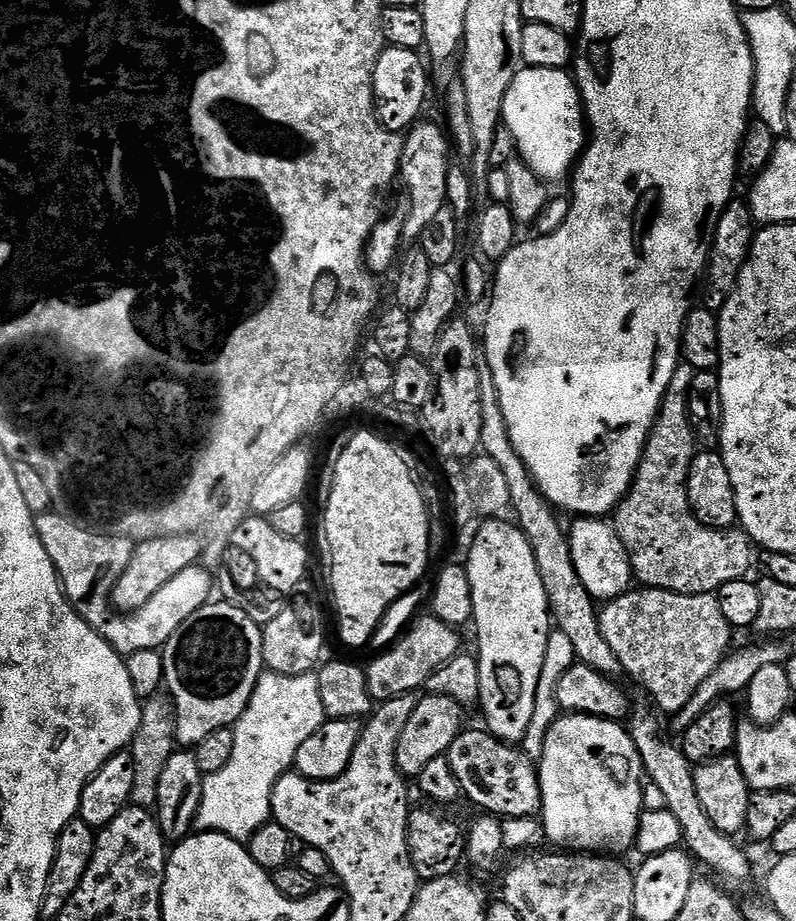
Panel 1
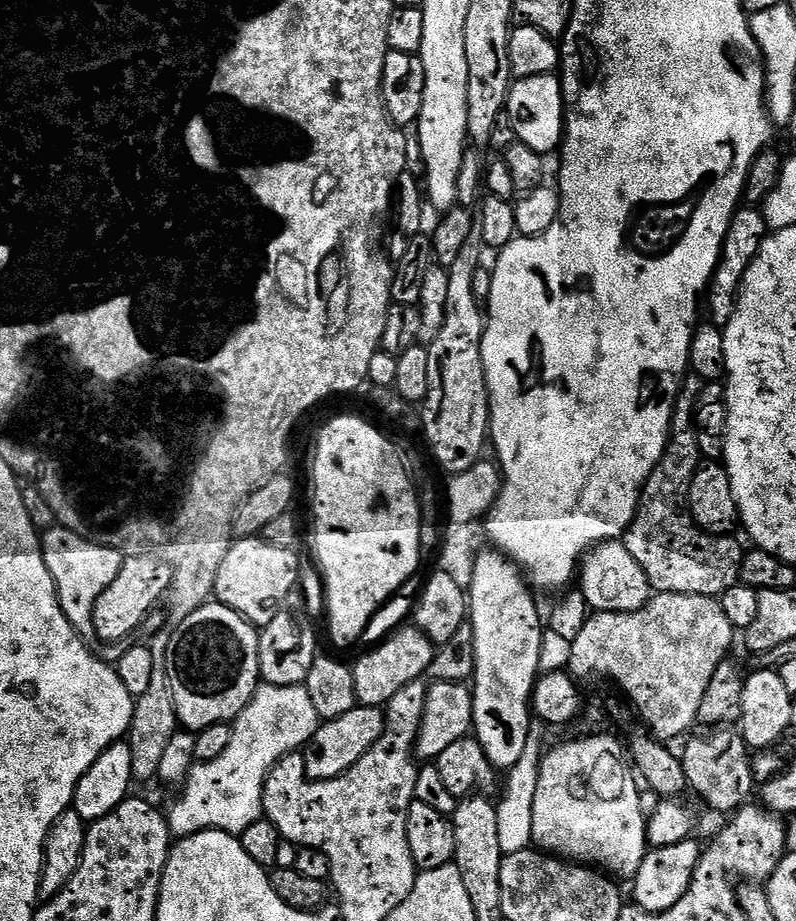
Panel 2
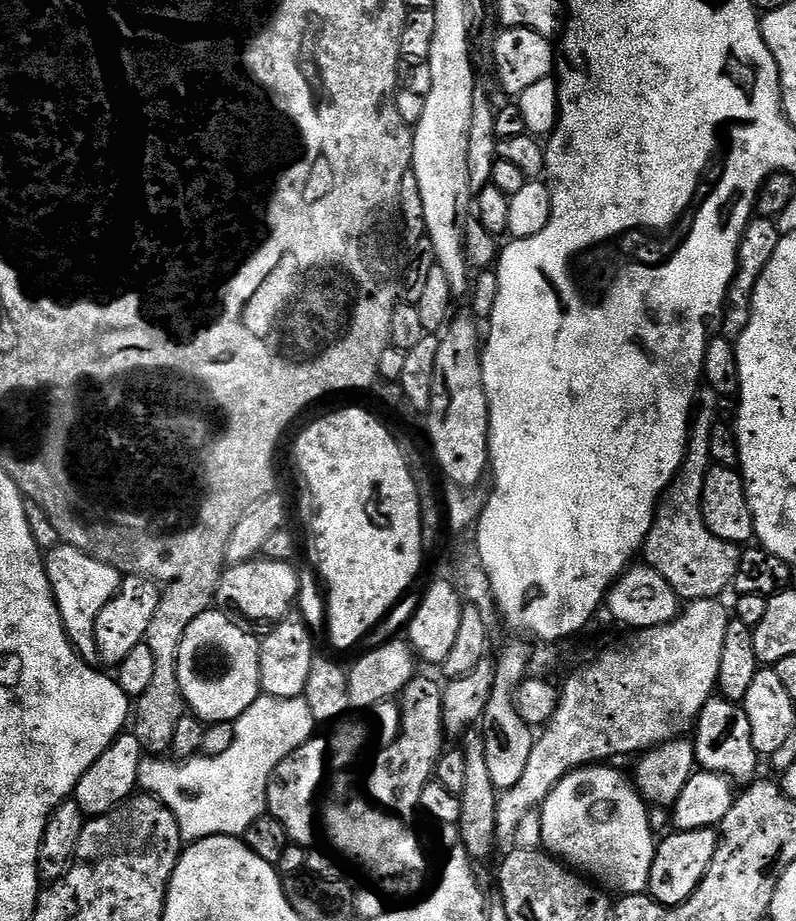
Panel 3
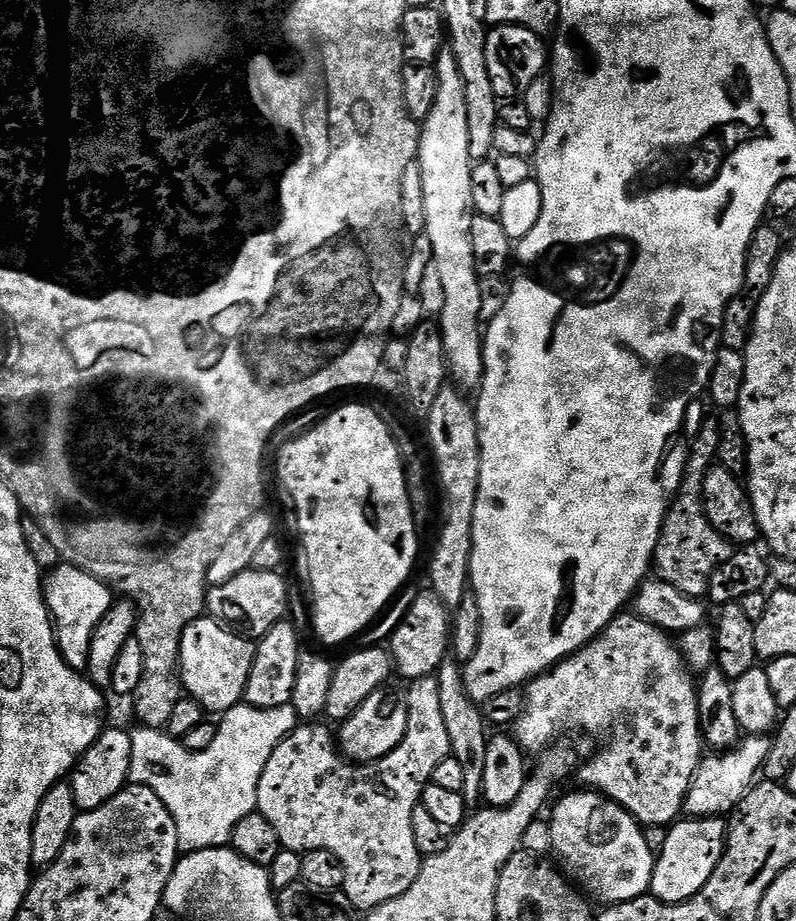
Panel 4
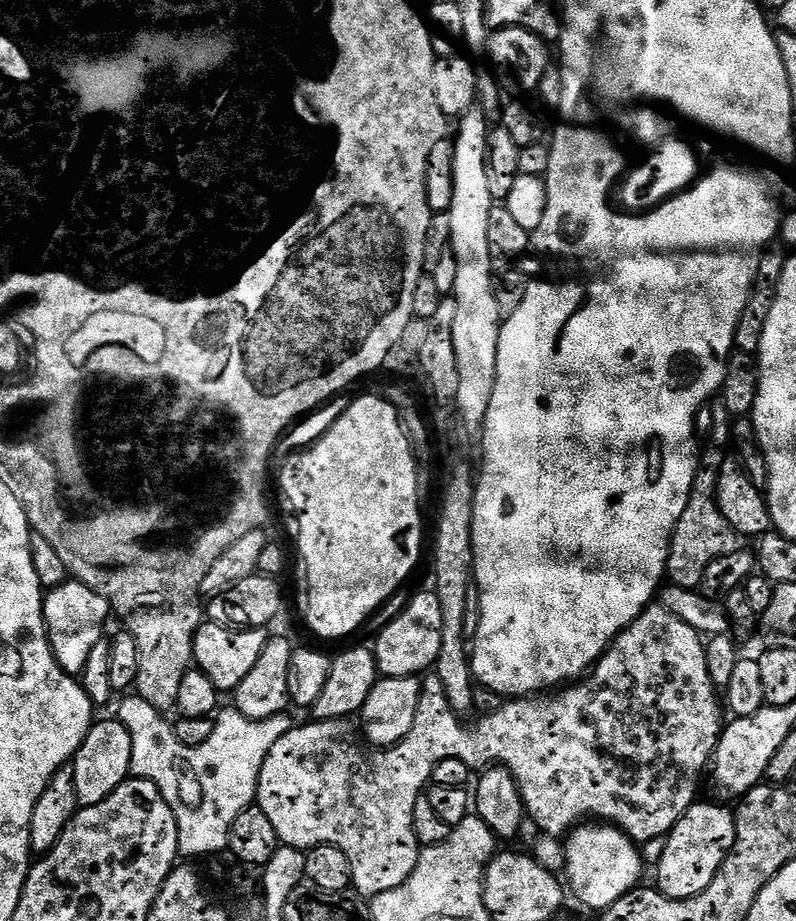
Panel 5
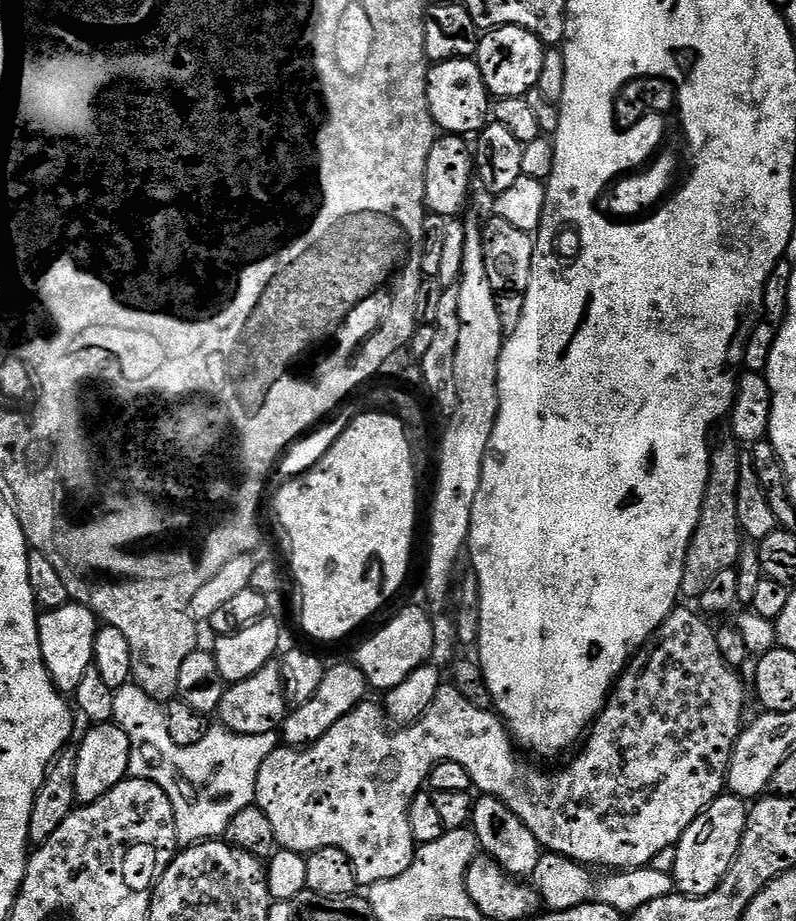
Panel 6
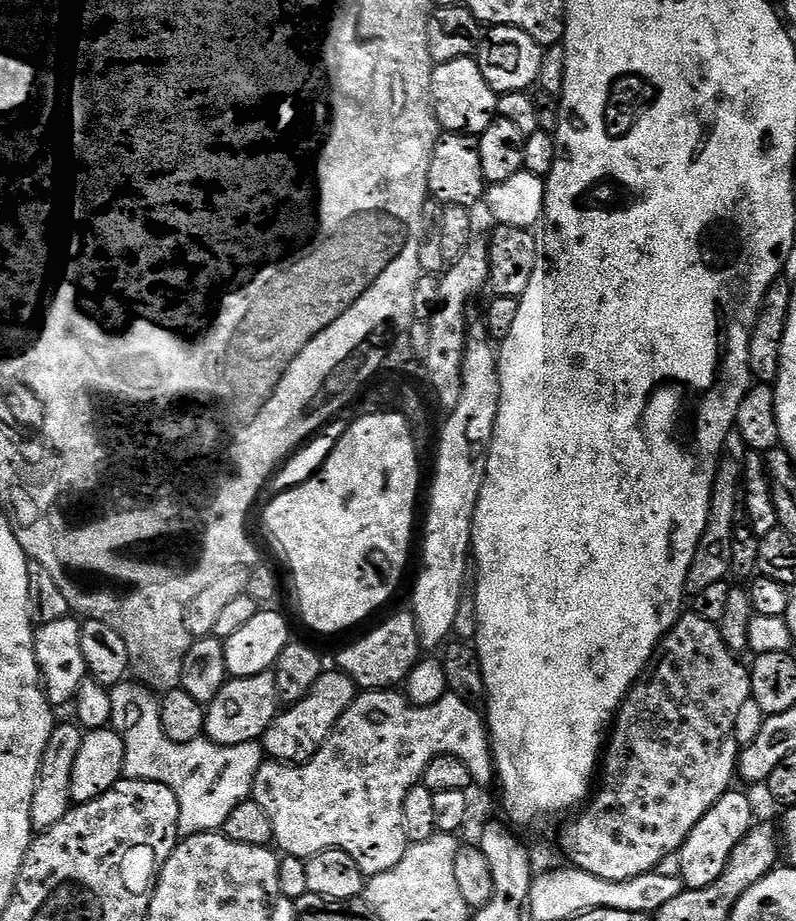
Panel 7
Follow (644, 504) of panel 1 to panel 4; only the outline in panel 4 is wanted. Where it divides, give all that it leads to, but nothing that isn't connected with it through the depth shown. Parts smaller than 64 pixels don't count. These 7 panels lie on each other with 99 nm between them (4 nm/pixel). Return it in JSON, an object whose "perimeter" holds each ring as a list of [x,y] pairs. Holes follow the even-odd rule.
{"perimeter":[[[719,415],[706,417],[701,422],[696,437],[693,440],[691,437],[688,461],[684,463],[684,477],[679,490],[672,497],[672,505],[668,507],[654,561],[654,572],[659,579],[676,587],[682,595],[697,598],[707,597],[710,578],[723,569],[724,563],[734,551],[732,543],[718,534],[714,526],[710,526],[704,509],[706,474],[717,463],[720,419]]]}

